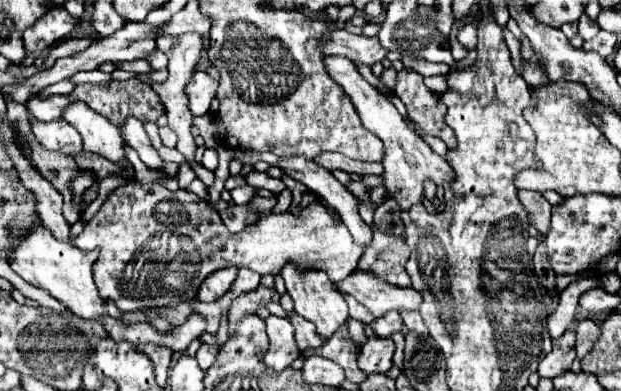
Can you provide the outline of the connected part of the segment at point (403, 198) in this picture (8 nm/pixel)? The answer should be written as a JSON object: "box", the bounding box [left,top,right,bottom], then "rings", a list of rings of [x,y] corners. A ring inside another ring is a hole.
{"box":[324,55,452,209],"rings":[[[324,55],[324,65],[326,65],[328,75],[352,99],[362,125],[384,143],[382,185],[386,187],[386,193],[390,195],[390,199],[394,199],[400,205],[400,209],[410,209],[412,205],[422,201],[426,177],[432,179],[436,185],[442,185],[444,181],[452,181],[452,167],[448,165],[448,161],[436,155],[428,147],[428,143],[406,125],[398,109],[384,95],[380,95],[380,91],[376,91],[374,87],[368,87],[368,81],[358,73],[358,69],[354,67],[350,59],[344,59],[340,55]]]}

